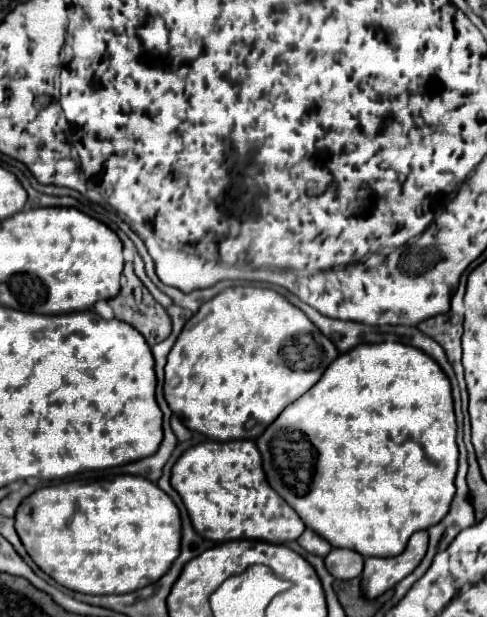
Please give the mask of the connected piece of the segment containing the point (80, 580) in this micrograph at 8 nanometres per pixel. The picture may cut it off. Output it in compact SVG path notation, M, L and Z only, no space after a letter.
M118 475L112 481L74 479L42 487L16 511L16 531L32 561L66 589L88 595L120 595L156 583L180 553L180 513L174 501L152 481Z

